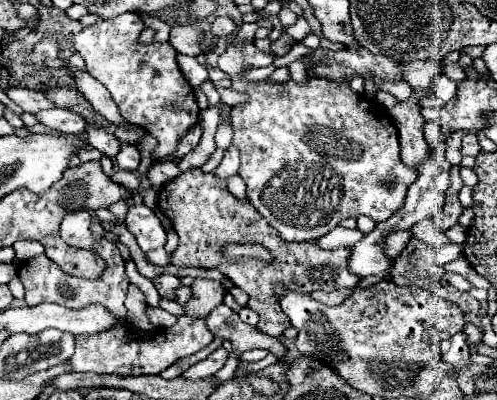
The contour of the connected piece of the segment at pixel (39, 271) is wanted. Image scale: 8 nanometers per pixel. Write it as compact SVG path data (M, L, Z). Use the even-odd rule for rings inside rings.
M100 239L100 257L104 259L106 269L104 269L102 277L96 279L96 281L64 275L64 271L52 259L48 259L44 253L26 261L26 263L20 263L18 265L18 277L26 287L26 305L34 307L34 305L40 305L44 301L50 301L50 303L58 303L58 305L64 305L64 307L78 309L78 307L86 307L90 303L98 303L98 305L104 305L110 313L124 319L126 317L124 299L126 299L126 291L128 291L128 285L130 285L130 281L124 273L124 261L118 253L118 247L110 241L106 241L106 239Z

